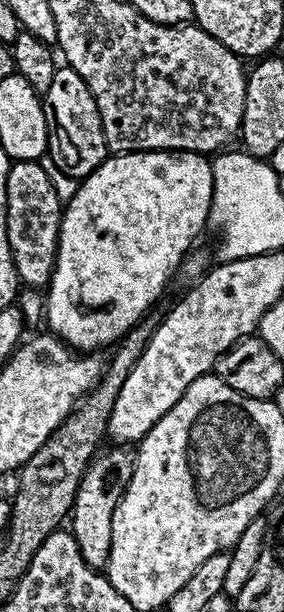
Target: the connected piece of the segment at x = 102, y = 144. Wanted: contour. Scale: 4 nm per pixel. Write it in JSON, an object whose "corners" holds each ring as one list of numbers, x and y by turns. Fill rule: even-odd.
{"corners":[[57,67,50,81,50,90,42,93,42,103,45,107,44,117,48,119,47,159,52,160,62,174,77,178,89,176,110,155,106,134,102,130,102,118,98,114,98,102,94,102,90,86,86,86,86,82,82,82,82,74,72,68]]}

